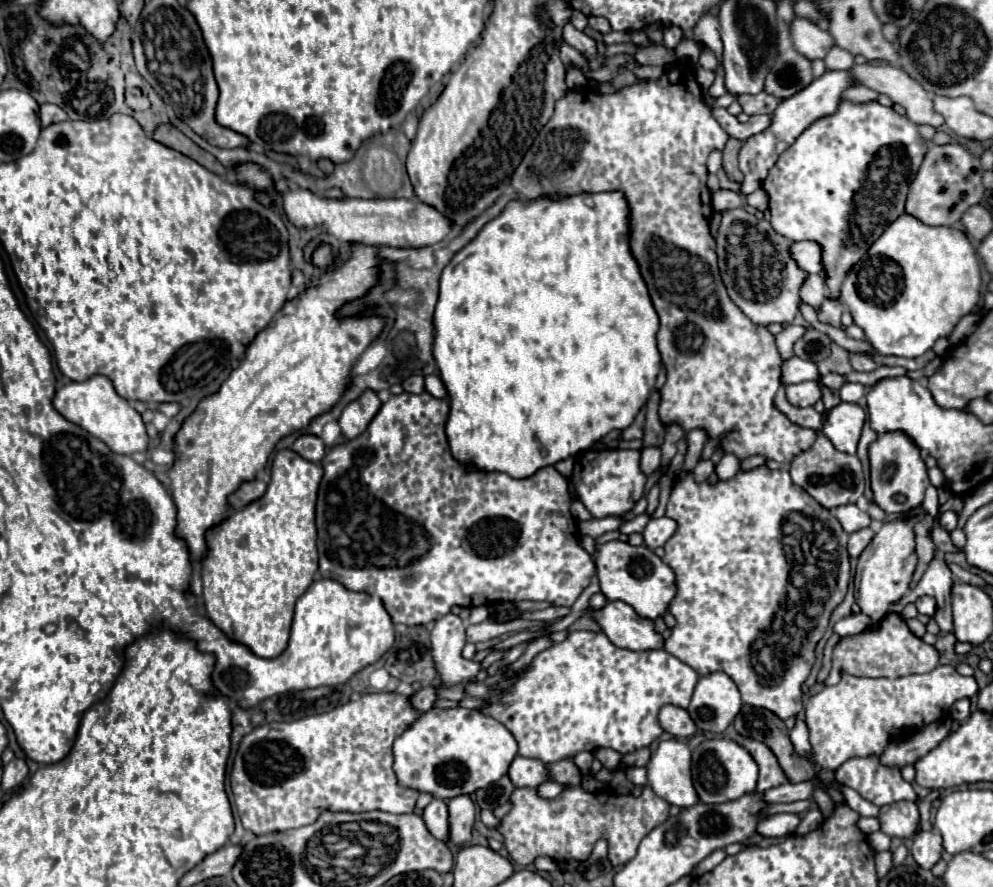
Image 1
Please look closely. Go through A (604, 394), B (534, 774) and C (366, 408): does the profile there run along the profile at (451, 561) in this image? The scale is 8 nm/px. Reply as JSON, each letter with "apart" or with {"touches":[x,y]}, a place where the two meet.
{"A":{"touches":[476,469]},"B":"apart","C":{"touches":[367,425]}}

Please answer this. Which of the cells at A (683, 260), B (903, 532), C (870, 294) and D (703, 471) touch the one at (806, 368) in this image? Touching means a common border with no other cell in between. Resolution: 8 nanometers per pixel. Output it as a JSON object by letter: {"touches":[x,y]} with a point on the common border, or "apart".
{"A":{"touches":[780,372]},"B":"apart","C":"apart","D":"apart"}

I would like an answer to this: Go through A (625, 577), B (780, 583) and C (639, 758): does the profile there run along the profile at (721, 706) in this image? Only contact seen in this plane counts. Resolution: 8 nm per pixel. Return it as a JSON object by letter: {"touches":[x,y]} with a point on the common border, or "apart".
{"A":"apart","B":{"touches":[731,679]},"C":"apart"}

